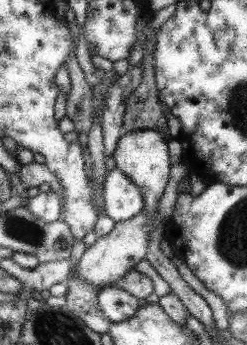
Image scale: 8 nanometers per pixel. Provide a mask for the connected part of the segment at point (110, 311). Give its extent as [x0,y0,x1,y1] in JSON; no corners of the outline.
[97,285,139,322]

